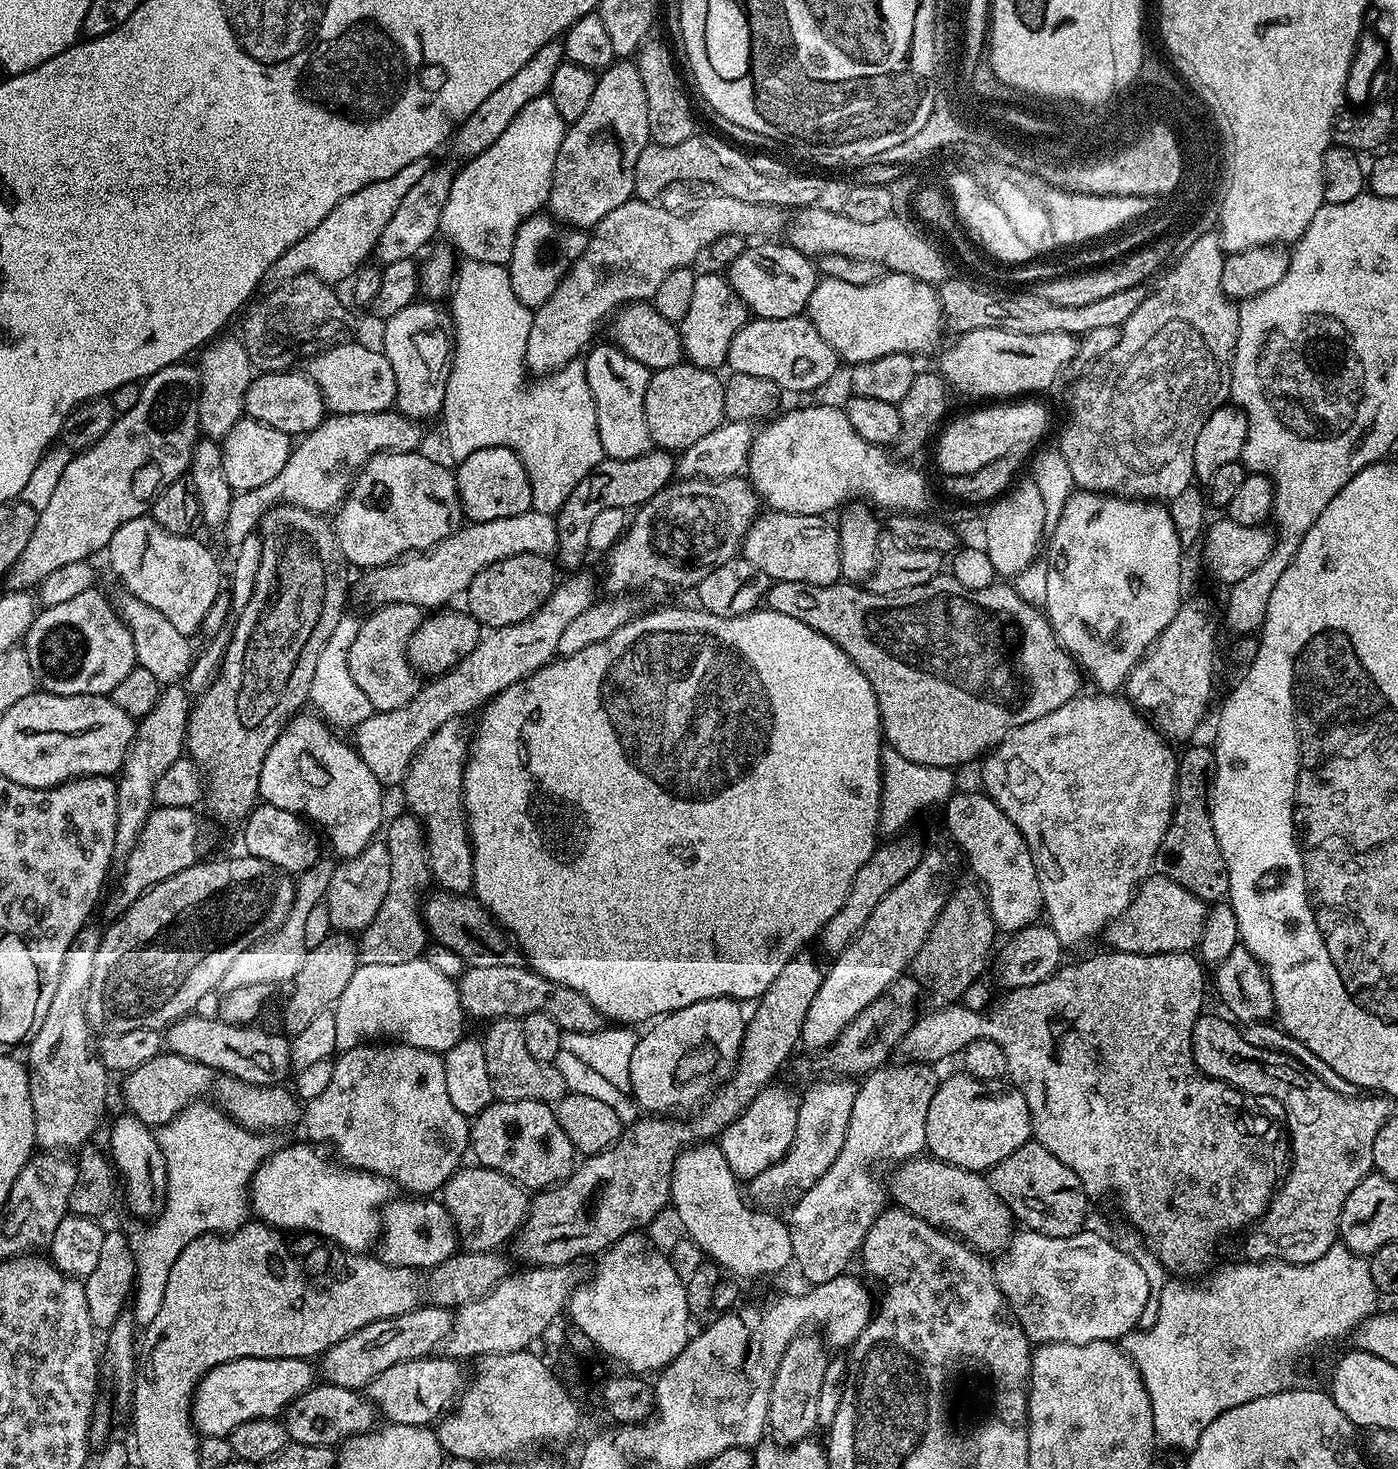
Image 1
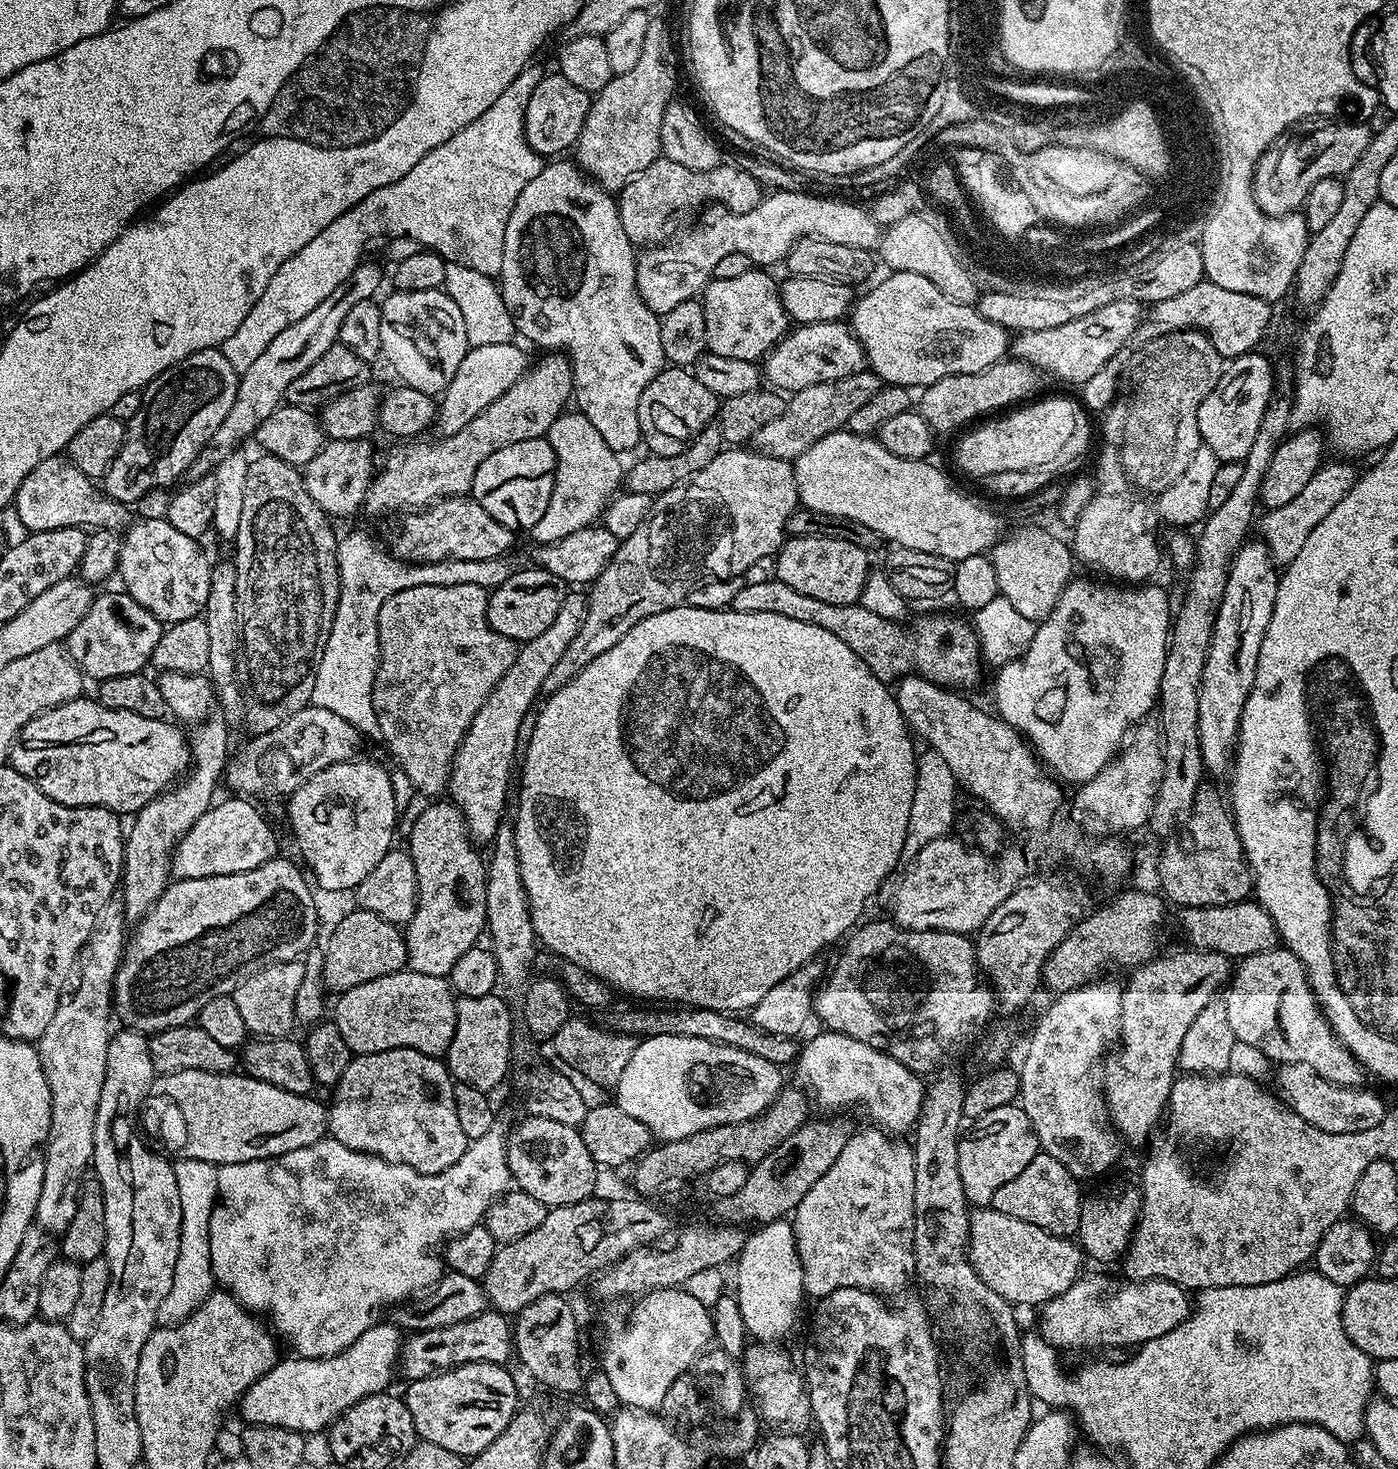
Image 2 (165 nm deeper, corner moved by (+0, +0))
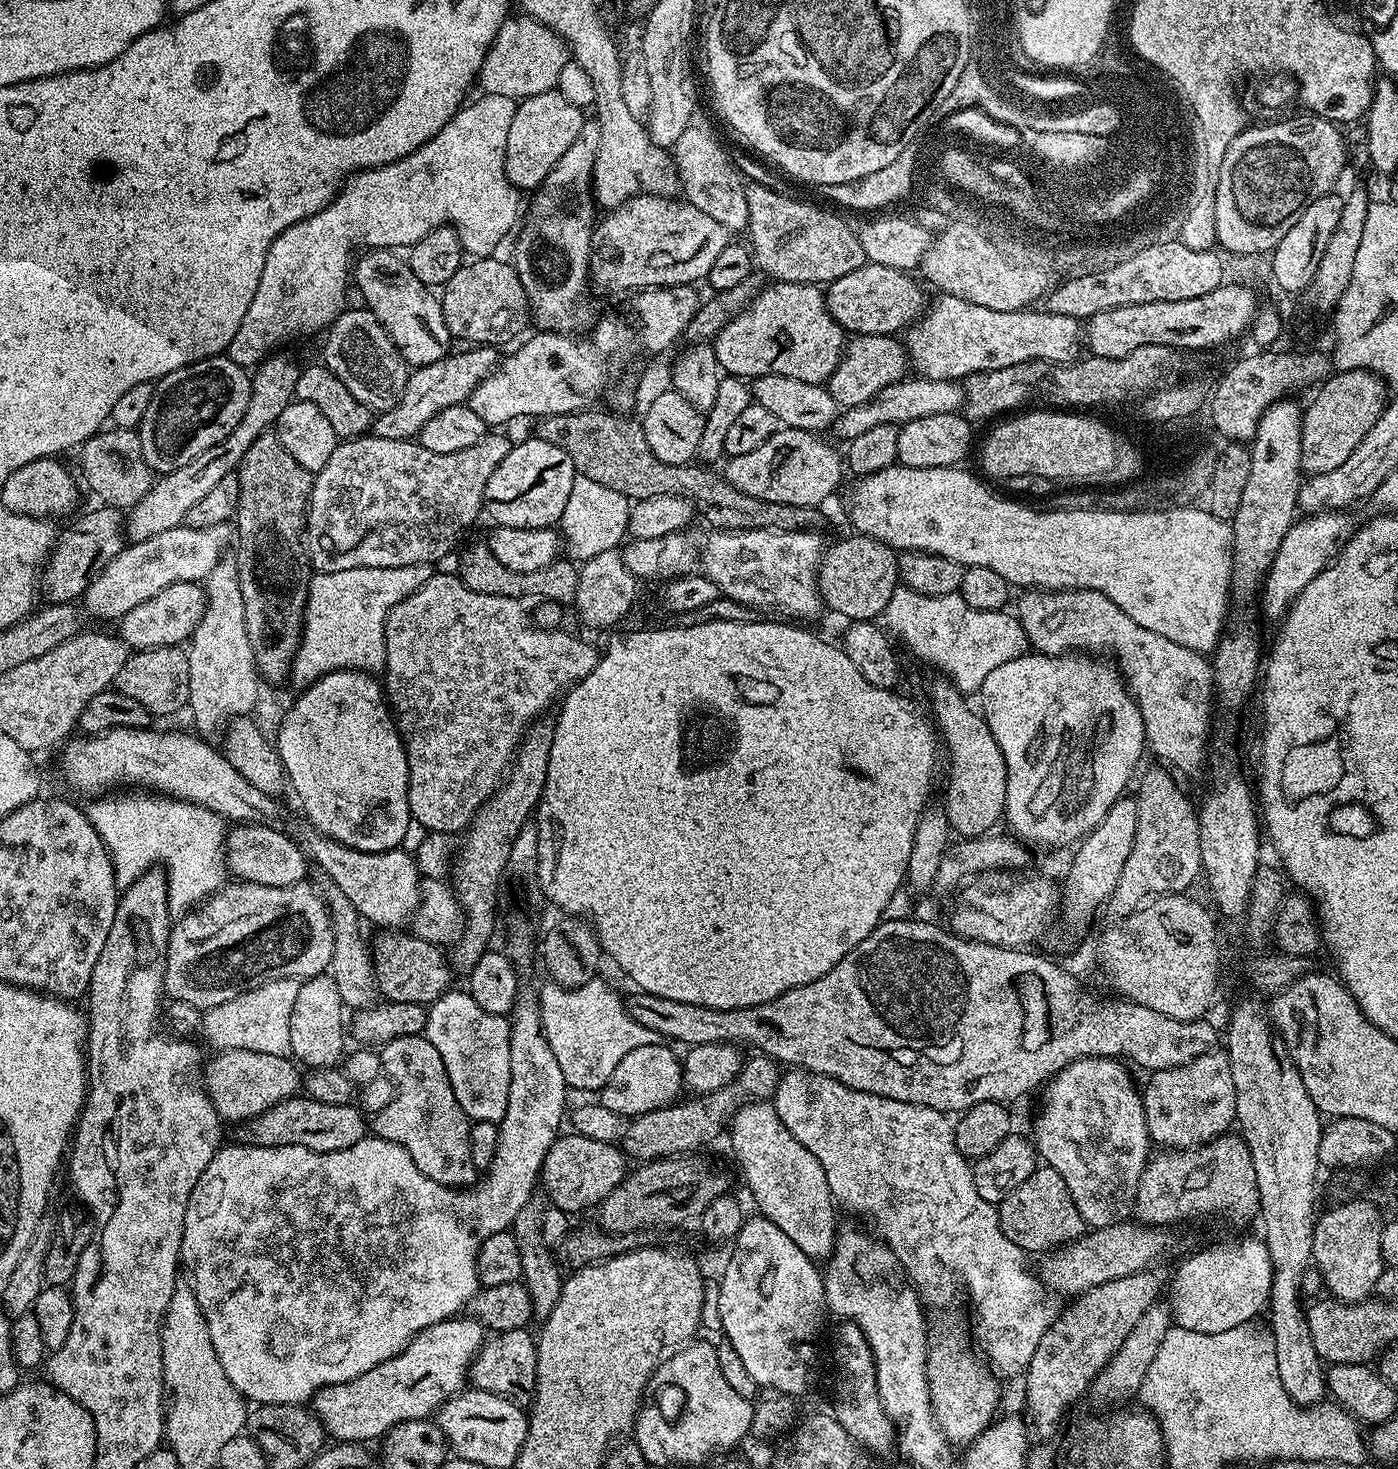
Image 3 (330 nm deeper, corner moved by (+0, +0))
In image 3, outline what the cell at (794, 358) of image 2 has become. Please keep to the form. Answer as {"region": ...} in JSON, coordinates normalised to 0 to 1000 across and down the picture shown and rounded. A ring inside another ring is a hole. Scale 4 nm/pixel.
{"region":[[[610,228],[606,232],[604,243],[597,255],[591,259],[591,263],[602,278],[610,278],[614,275],[622,274],[634,263],[647,258],[650,253],[651,246],[647,235],[644,234],[640,228],[637,229],[614,229]]]}

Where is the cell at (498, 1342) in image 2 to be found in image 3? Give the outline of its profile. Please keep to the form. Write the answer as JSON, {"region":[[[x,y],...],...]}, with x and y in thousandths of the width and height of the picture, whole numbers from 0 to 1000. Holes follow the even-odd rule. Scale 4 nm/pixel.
{"region":[[[378,904],[373,905],[362,905],[350,909],[335,931],[335,939],[337,944],[344,945],[361,950],[365,954],[373,957],[380,956],[383,949],[383,912]]]}

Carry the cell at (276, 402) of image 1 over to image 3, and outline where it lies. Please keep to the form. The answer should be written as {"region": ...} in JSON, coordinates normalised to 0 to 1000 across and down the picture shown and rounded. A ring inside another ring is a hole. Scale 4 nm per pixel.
{"region":[[[335,236],[333,238],[333,240],[324,239],[313,246],[308,246],[301,251],[295,250],[284,275],[267,285],[265,296],[280,300],[294,300],[300,297],[302,290],[305,290],[308,285],[316,282],[316,279],[334,275],[336,268],[339,268],[345,259],[355,252],[356,242],[356,238],[352,236]]]}

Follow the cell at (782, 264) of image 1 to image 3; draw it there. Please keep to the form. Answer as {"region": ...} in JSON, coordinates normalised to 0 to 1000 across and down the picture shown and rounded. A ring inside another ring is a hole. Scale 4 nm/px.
{"region":[[[619,178],[614,184],[608,184],[608,187],[602,187],[602,189],[592,194],[591,204],[594,214],[607,227],[637,229],[646,227],[658,217],[662,210],[661,199],[658,197],[659,191],[655,191],[652,188],[655,187],[642,182]]]}

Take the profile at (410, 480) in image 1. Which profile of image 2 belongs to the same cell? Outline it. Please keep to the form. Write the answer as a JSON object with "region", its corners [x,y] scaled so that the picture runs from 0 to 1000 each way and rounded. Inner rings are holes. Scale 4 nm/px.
{"region":[[[337,337],[318,338],[305,346],[292,350],[283,365],[283,378],[295,384],[307,384],[314,381],[345,381],[351,383],[366,373],[367,360],[359,358],[342,344]]]}

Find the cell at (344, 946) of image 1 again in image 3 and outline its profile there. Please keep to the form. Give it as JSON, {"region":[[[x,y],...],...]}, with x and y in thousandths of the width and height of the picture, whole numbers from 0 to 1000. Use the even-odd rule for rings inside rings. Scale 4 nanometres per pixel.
{"region":[[[275,633],[271,635],[269,643],[265,645],[266,660],[269,664],[270,676],[275,681],[282,683],[298,683],[303,685],[310,683],[325,666],[322,654],[313,643],[295,636],[292,633]]]}

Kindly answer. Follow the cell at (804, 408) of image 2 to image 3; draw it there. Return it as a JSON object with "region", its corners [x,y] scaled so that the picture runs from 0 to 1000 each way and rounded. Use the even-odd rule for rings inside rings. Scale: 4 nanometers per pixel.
{"region":[[[657,255],[652,257],[647,257],[634,263],[622,274],[614,275],[610,278],[604,278],[598,284],[597,293],[602,297],[604,301],[614,298],[619,293],[625,290],[642,290],[648,287],[654,287],[654,285],[665,285],[665,282],[677,282],[677,280],[687,280],[690,277],[690,265],[685,259],[669,259]]]}

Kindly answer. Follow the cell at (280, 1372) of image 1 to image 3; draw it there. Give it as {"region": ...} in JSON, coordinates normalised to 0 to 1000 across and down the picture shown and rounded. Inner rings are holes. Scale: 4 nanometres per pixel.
{"region":[[[332,897],[317,899],[310,903],[305,903],[305,905],[298,907],[297,911],[285,922],[268,930],[268,933],[262,933],[262,935],[256,935],[256,938],[250,941],[229,945],[223,951],[222,958],[230,968],[232,975],[240,982],[271,981],[280,972],[288,968],[307,966],[315,961],[321,952],[333,947],[335,931],[338,929],[338,924],[348,912],[348,905],[339,898],[329,898]]]}

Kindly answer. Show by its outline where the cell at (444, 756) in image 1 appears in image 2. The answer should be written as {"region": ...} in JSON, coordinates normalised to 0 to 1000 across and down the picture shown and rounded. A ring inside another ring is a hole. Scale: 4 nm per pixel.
{"region":[[[409,402],[406,404],[396,423],[385,434],[371,439],[365,456],[362,456],[362,459],[355,465],[342,486],[339,486],[339,491],[336,491],[335,498],[328,508],[326,515],[323,517],[323,526],[320,528],[319,539],[323,547],[328,549],[329,553],[332,555],[332,562],[335,563],[335,569],[341,576],[351,575],[358,559],[361,558],[361,547],[363,545],[363,533],[368,531],[366,519],[368,517],[370,519],[371,510],[373,506],[372,495],[378,484],[378,487],[381,484],[384,479],[383,474],[387,473],[386,468],[388,464],[391,464],[391,459],[393,459],[399,448],[402,448],[405,440],[408,440],[411,432],[413,432],[420,415],[421,409],[417,402]]]}

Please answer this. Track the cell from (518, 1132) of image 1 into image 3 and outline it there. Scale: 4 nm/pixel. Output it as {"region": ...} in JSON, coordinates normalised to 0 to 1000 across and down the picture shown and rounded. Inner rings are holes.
{"region":[[[401,772],[393,780],[386,797],[388,811],[394,822],[407,826],[415,825],[417,822],[426,823],[435,815],[436,810],[439,810],[439,807],[446,805],[450,795],[450,790],[440,778],[425,777],[425,775]]]}

